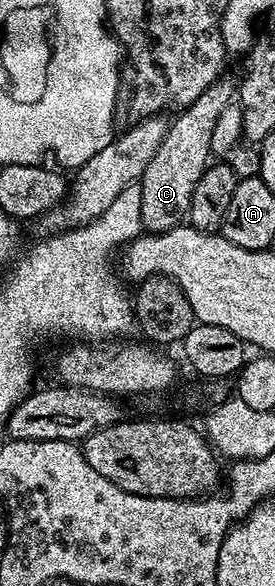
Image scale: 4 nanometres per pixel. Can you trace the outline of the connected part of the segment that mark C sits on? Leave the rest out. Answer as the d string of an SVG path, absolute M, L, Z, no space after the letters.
M224 75L208 89L201 91L201 95L197 95L191 105L174 114L175 122L172 120L168 124L165 139L161 139L161 147L157 147L153 159L149 159L149 167L145 167L137 182L139 217L147 233L164 233L187 221L189 203L193 203L193 191L197 191L197 183L213 157L213 126L217 119L221 119L221 111L225 111L225 107L229 107L236 97L236 79Z

